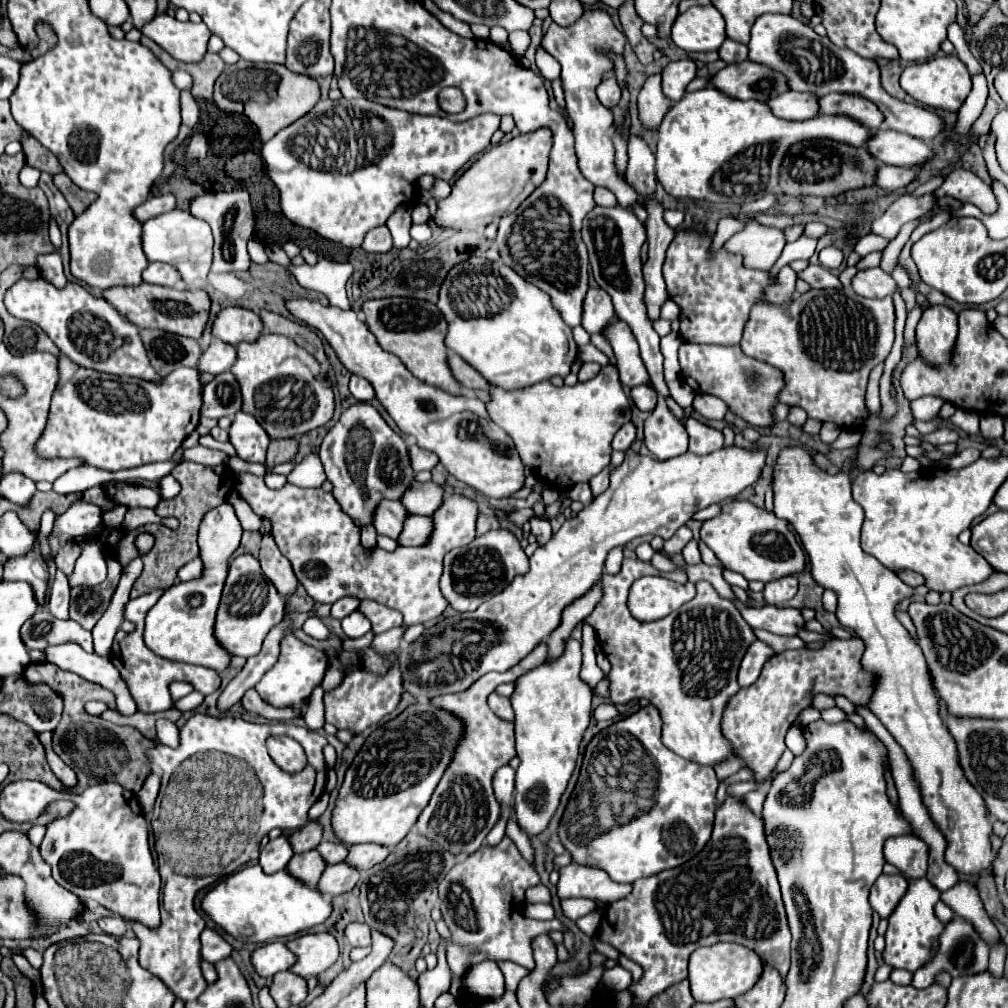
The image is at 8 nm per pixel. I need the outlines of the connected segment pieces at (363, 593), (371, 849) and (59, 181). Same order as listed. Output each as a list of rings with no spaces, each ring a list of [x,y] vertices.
[[[244,472],[238,474],[238,492],[260,518],[270,520],[270,534],[274,536],[280,552],[290,560],[296,578],[314,598],[314,602],[334,604],[336,598],[348,594],[358,596],[360,600],[372,598],[388,608],[398,610],[404,616],[406,626],[428,622],[444,612],[448,602],[438,586],[444,568],[444,554],[474,540],[478,518],[476,502],[460,494],[446,494],[444,504],[432,516],[434,532],[426,546],[398,546],[396,552],[376,548],[370,554],[364,554],[358,528],[340,510],[340,504],[334,500],[334,496],[322,488],[304,490],[286,484],[280,490],[272,490],[266,486],[262,476]]]
[[[356,844],[348,846],[348,864],[358,870],[368,870],[382,862],[390,854],[390,848],[380,844]]]
[[[56,174],[56,176],[54,176],[54,184],[56,184],[58,190],[66,196],[66,200],[68,200],[68,204],[72,206],[74,214],[82,214],[82,212],[96,200],[96,194],[78,188],[66,174]]]

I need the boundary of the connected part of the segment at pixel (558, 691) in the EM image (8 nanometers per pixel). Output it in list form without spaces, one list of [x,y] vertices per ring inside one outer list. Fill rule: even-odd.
[[[570,638],[570,640],[566,642],[566,652],[564,652],[558,660],[546,662],[546,664],[534,668],[532,672],[524,674],[522,678],[518,678],[518,680],[516,680],[516,690],[514,690],[514,694],[510,696],[510,700],[512,700],[512,708],[514,708],[514,712],[516,712],[516,720],[514,720],[514,724],[516,724],[516,750],[518,750],[518,758],[522,760],[522,762],[520,762],[520,768],[516,770],[514,818],[516,818],[516,824],[518,824],[518,826],[520,826],[520,828],[530,836],[530,838],[540,836],[540,834],[548,828],[552,816],[556,814],[556,808],[558,808],[558,804],[560,804],[560,798],[562,798],[562,794],[564,794],[564,790],[566,790],[566,786],[568,786],[568,782],[570,782],[570,778],[572,778],[572,772],[574,772],[574,768],[576,768],[580,742],[582,742],[584,732],[586,732],[586,728],[588,728],[588,724],[590,724],[590,714],[592,714],[592,690],[590,690],[588,684],[584,684],[584,682],[580,680],[580,666],[582,666],[582,650],[580,650],[580,642],[574,638]]]

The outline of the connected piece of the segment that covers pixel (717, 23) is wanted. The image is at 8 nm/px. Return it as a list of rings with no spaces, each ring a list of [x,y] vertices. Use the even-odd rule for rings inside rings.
[[[692,6],[672,26],[672,40],[684,52],[712,52],[726,40],[724,18],[714,6]]]

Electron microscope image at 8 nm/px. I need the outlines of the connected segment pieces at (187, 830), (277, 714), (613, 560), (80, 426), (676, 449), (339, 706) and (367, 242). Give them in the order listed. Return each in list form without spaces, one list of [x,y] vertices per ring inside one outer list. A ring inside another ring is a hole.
[[[194,714],[184,728],[180,730],[180,746],[168,748],[158,744],[156,748],[148,750],[148,758],[152,760],[154,768],[162,770],[162,784],[168,790],[160,790],[162,802],[172,802],[168,806],[168,822],[166,824],[184,824],[184,838],[180,834],[172,834],[166,828],[154,828],[156,834],[156,854],[158,854],[158,871],[162,880],[162,906],[166,912],[161,912],[160,926],[156,930],[148,930],[148,926],[140,926],[138,922],[130,922],[136,938],[140,940],[140,966],[158,976],[176,998],[188,1002],[198,998],[206,990],[206,980],[200,970],[200,932],[206,928],[206,920],[202,912],[194,908],[196,894],[214,884],[216,880],[224,878],[228,872],[240,870],[248,862],[258,860],[260,840],[272,830],[298,830],[308,822],[310,806],[322,796],[326,786],[326,764],[322,756],[322,748],[326,746],[326,738],[320,732],[308,730],[296,724],[250,724],[242,718],[210,718],[206,714]],[[270,736],[292,736],[302,744],[308,756],[308,764],[304,770],[296,774],[282,772],[266,752],[266,740]]]
[[[250,688],[250,690],[242,696],[240,704],[244,706],[244,710],[254,712],[254,714],[264,716],[264,718],[270,718],[270,720],[290,720],[290,718],[298,718],[296,708],[284,708],[284,710],[274,708],[274,706],[266,704],[266,702],[258,696],[258,692],[256,692],[254,688]]]
[[[616,546],[616,548],[610,550],[610,554],[608,554],[608,558],[606,558],[606,572],[608,572],[608,574],[618,574],[620,564],[622,564],[622,560],[624,560],[622,550],[624,550],[624,546]]]
[[[64,354],[58,360],[60,382],[54,390],[48,424],[42,438],[36,444],[36,452],[44,458],[82,458],[90,466],[102,470],[136,468],[150,462],[162,462],[172,458],[182,440],[196,430],[202,406],[202,384],[196,368],[180,368],[164,378],[162,384],[152,384],[140,378],[112,376],[96,370],[88,370],[70,362]]]
[[[658,394],[658,406],[644,422],[644,444],[658,460],[668,460],[688,452],[688,434],[684,424],[672,414]]]
[[[392,666],[392,670],[386,676],[376,676],[376,674],[370,674],[364,670],[346,674],[342,684],[324,696],[326,722],[334,724],[338,730],[348,728],[354,734],[360,734],[370,724],[374,724],[380,718],[384,718],[386,714],[390,714],[398,706],[400,694],[402,694],[402,676],[400,676],[398,666]]]
[[[386,226],[374,228],[366,234],[362,248],[366,252],[390,252],[392,250],[392,236],[390,230]]]

